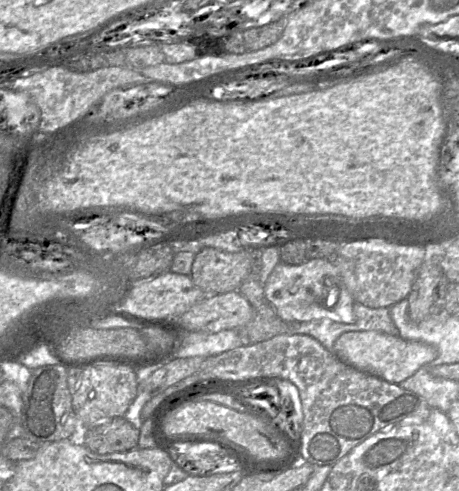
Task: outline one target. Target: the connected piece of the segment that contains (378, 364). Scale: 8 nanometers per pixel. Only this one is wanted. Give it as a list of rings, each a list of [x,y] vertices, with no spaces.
[[[350,331],[343,333],[334,343],[332,353],[340,361],[375,375],[386,382],[399,384],[411,377],[423,365],[438,356],[438,349],[418,341],[406,341],[376,331]]]

